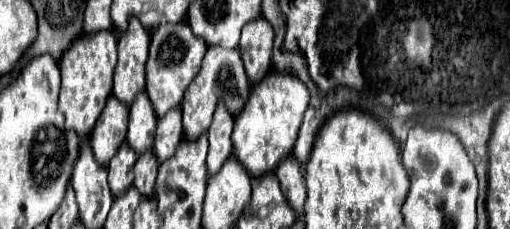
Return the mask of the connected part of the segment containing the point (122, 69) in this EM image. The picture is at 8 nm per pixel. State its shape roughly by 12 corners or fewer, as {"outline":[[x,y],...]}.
{"outline":[[130,17],[118,37],[114,95],[144,91],[148,31]]}

